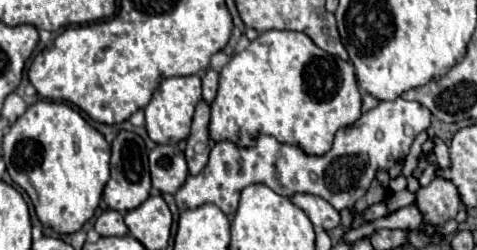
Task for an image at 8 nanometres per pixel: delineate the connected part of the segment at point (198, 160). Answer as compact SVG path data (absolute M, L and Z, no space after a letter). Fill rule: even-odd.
M199 102L195 108L195 116L193 116L193 126L191 126L191 136L187 138L187 164L189 164L189 172L191 174L199 174L209 158L209 104L207 102Z

